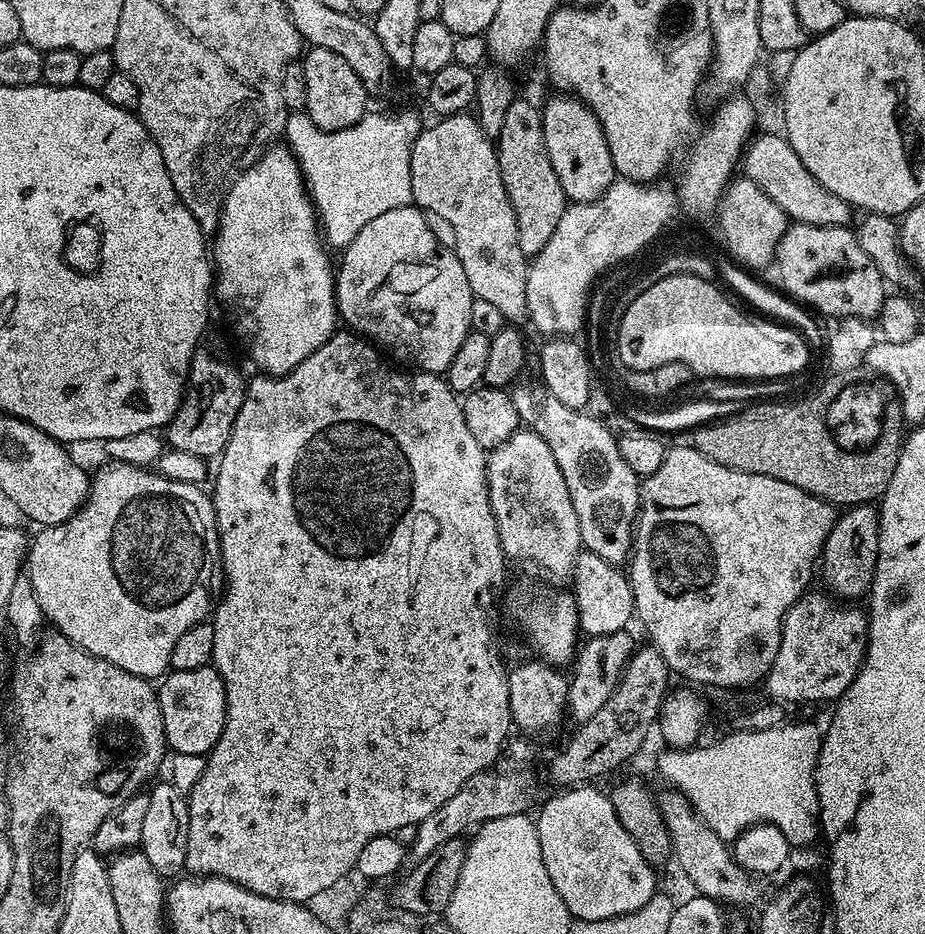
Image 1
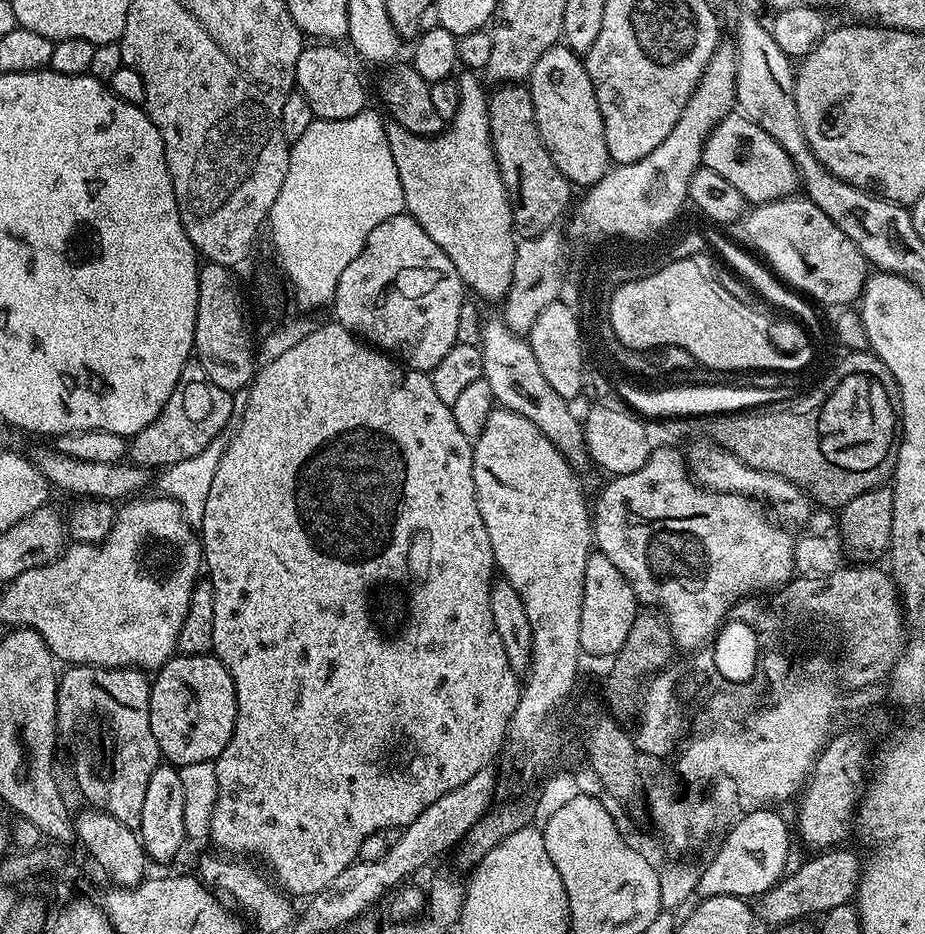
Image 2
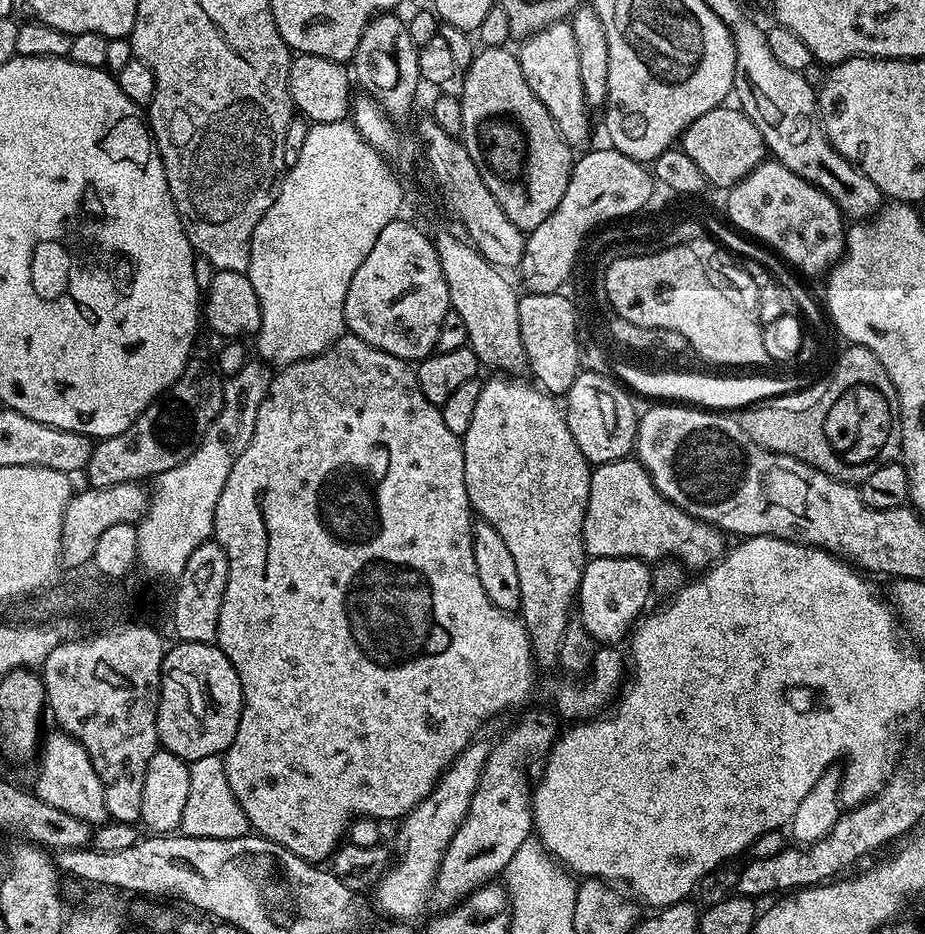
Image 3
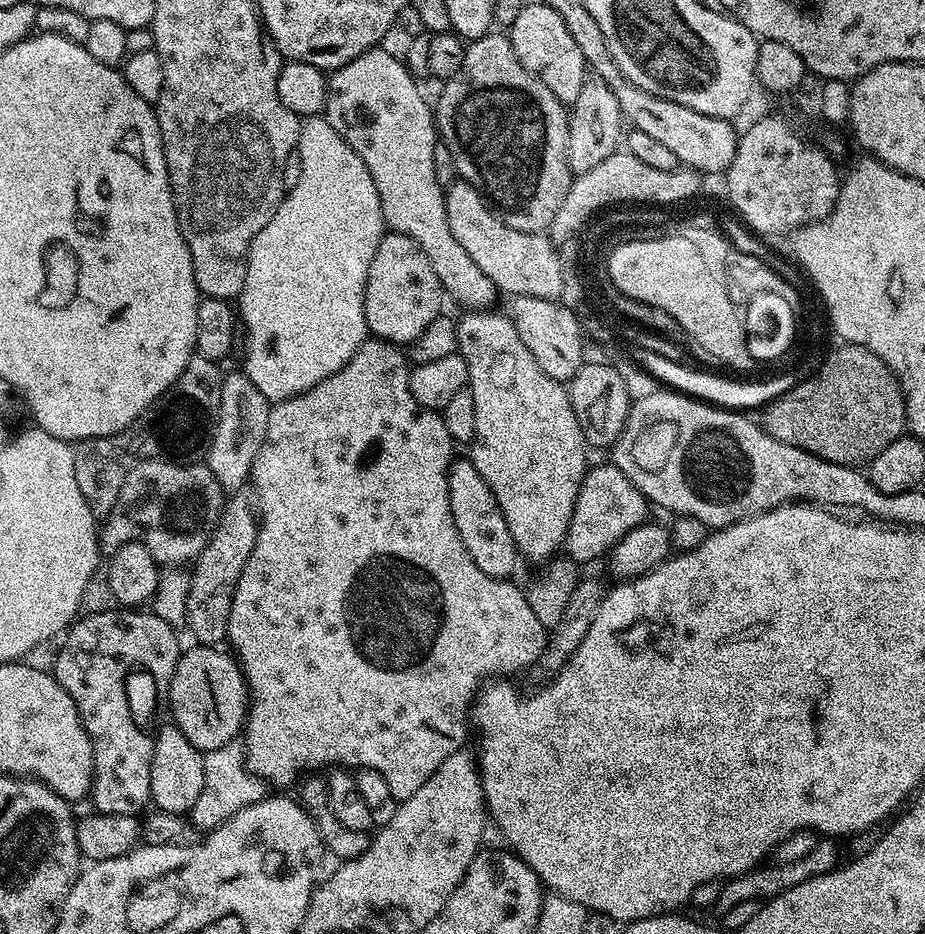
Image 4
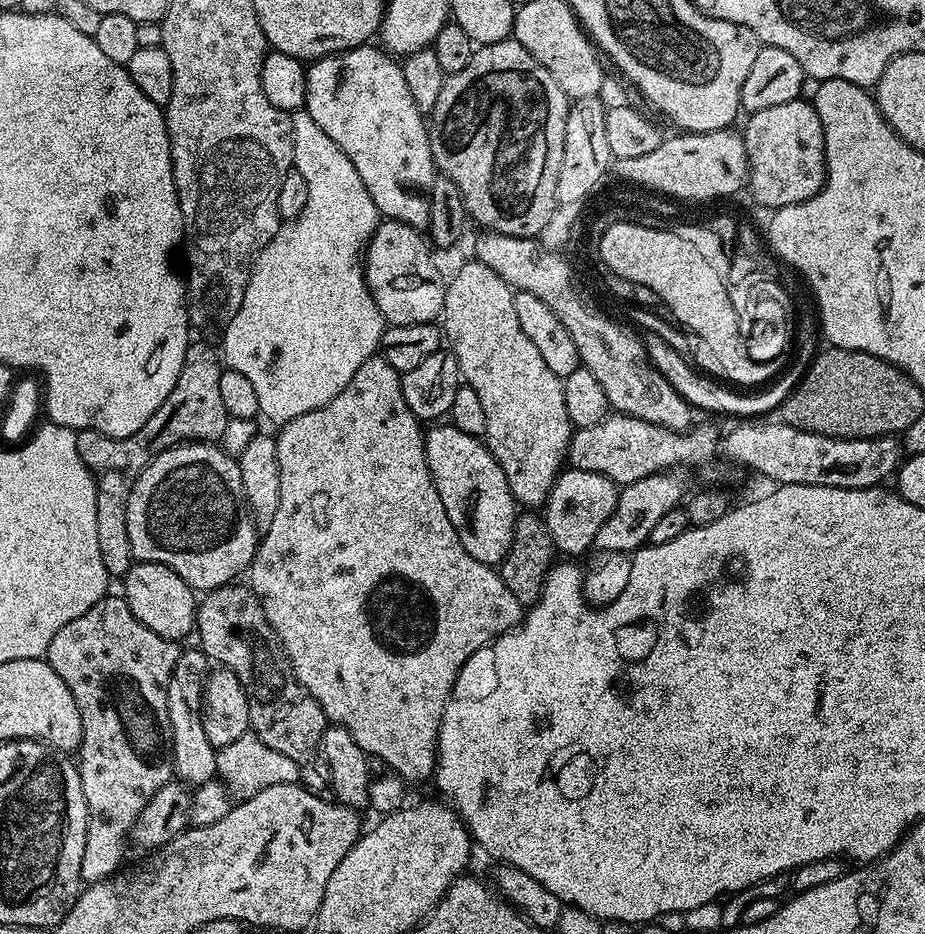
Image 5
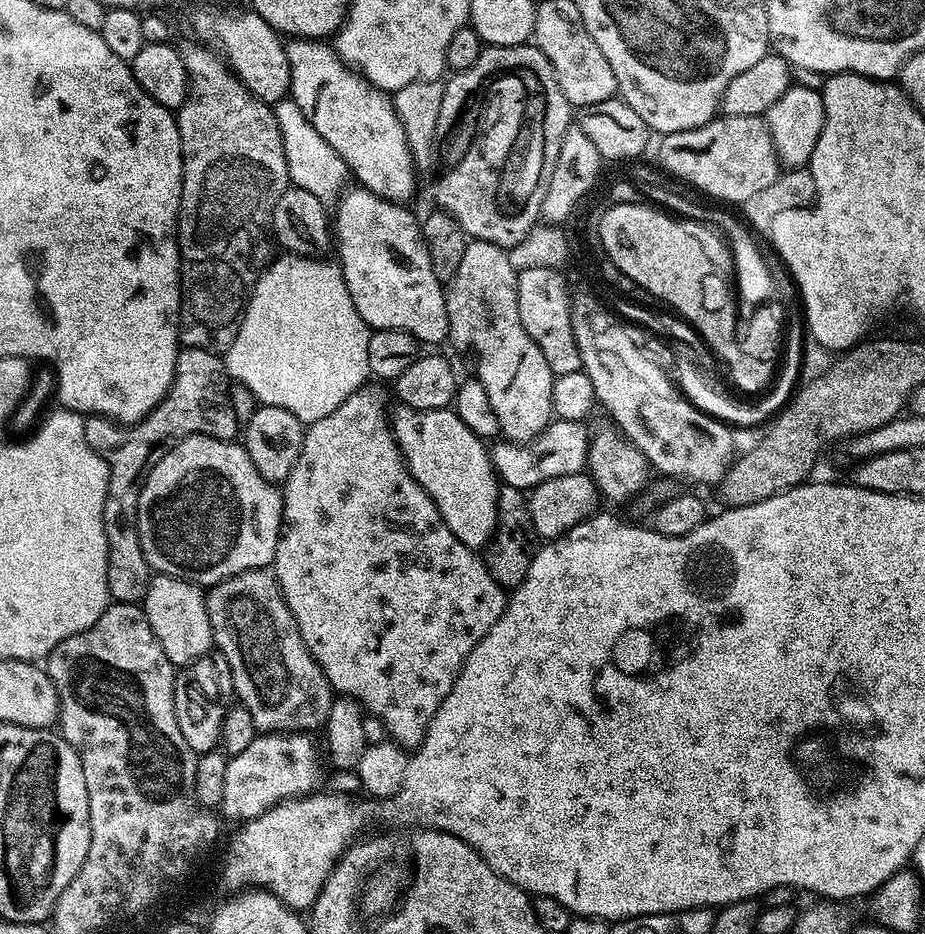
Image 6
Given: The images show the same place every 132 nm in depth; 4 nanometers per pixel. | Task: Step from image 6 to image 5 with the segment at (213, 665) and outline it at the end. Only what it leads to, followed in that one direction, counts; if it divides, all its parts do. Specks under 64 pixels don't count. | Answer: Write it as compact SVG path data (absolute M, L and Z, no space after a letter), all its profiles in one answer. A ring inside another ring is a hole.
M202 650L196 652L181 651L179 658L174 662L174 670L170 674L170 682L166 688L166 706L170 718L170 755L175 775L185 785L199 786L217 775L216 749L206 738L206 730L202 728L202 698L204 697L203 683L208 678L210 661Z

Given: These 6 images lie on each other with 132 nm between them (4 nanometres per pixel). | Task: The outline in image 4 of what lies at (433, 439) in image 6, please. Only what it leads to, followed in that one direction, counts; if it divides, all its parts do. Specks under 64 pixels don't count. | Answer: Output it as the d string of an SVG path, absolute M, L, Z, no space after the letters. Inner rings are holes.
M453 459L448 468L448 489L450 490L450 510L454 514L454 526L458 526L458 538L462 538L462 546L466 546L466 554L474 558L474 566L482 570L482 574L490 574L499 580L507 580L513 574L518 561L514 534L510 534L510 526L506 526L506 518L490 490L486 480L478 470L474 470L471 459Z

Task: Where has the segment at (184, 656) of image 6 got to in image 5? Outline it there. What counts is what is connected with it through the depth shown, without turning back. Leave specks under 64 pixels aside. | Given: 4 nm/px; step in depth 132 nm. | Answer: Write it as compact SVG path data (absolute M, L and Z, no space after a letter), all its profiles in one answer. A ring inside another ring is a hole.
M145 560L134 562L130 570L122 578L122 595L130 606L134 618L142 622L154 634L158 634L167 640L183 642L189 635L193 635L196 627L196 610L198 596L186 581L178 578L170 566L162 566L158 562L146 562Z

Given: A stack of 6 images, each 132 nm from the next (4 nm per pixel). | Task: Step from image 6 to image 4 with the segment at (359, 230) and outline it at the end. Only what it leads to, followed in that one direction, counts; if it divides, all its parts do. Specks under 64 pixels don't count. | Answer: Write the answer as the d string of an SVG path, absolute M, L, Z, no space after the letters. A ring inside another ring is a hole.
M389 231L374 250L374 262L370 262L370 274L364 291L364 313L368 331L373 337L387 340L389 344L408 346L416 340L441 315L442 289L430 258L408 236Z

